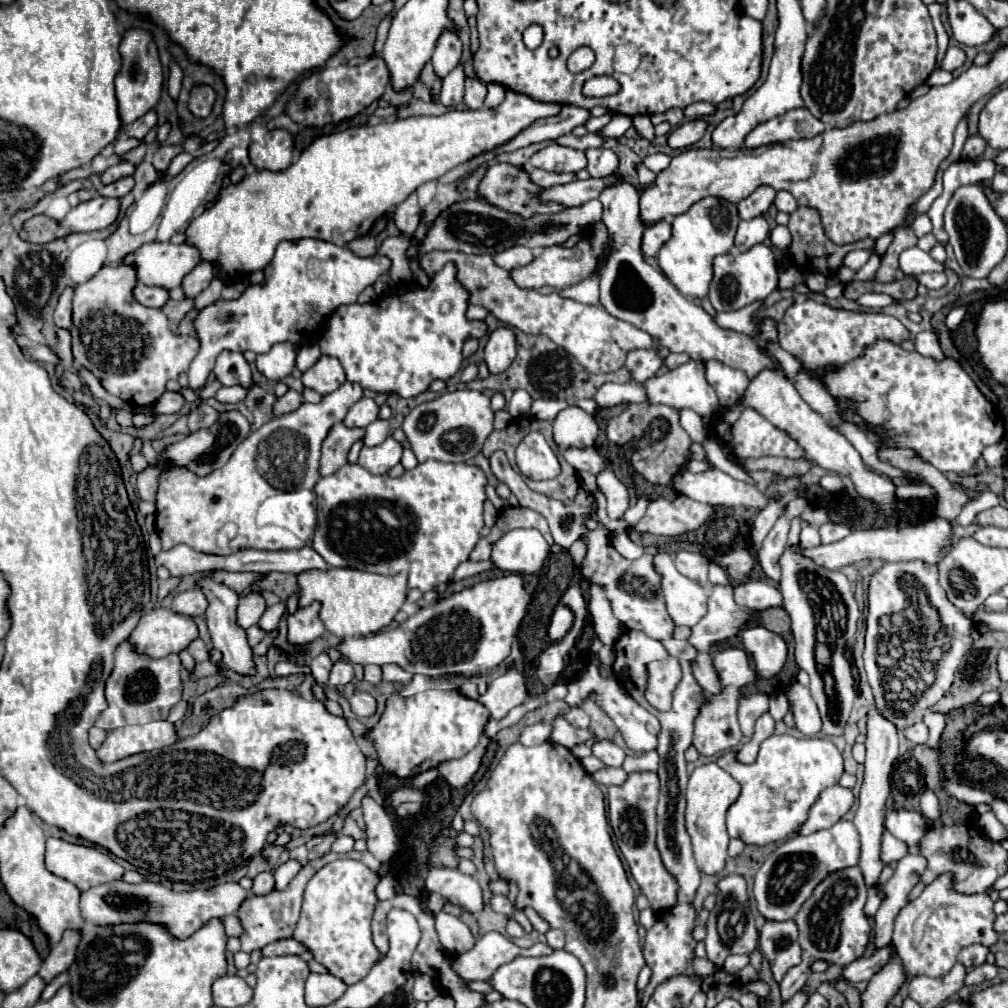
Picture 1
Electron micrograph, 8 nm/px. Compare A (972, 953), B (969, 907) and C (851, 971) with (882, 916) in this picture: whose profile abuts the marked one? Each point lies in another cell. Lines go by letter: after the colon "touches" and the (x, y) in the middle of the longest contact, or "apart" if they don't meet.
A: apart
B: touches (894, 920)
C: touches (883, 947)

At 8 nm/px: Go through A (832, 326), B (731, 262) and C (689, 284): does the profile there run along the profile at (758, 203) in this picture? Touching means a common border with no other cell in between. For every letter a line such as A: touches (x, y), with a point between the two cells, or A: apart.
A: apart
B: apart
C: touches (737, 211)

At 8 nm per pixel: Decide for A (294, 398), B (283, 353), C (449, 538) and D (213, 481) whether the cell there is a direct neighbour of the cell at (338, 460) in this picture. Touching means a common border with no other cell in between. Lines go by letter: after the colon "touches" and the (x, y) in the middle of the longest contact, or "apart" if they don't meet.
A: apart
B: apart
C: touches (334, 472)
D: touches (322, 444)

